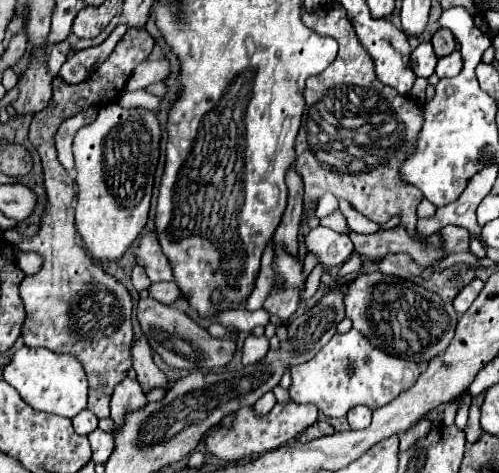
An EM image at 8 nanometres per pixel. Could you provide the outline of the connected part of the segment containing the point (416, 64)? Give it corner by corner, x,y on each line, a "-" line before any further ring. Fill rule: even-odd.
422,41
410,55
410,67
418,77
430,77
434,73
436,61
438,57
432,49
432,43
426,43
426,41

